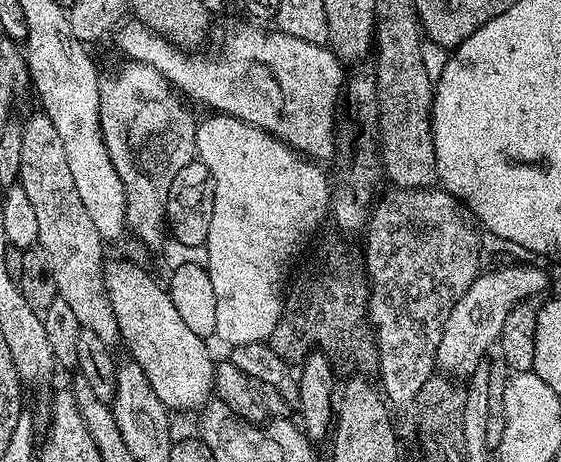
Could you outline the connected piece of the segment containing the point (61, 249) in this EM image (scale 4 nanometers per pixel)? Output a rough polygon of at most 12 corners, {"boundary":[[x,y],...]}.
{"boundary":[[47,114],[22,122],[18,183],[57,295],[81,330],[120,342],[105,239]]}

